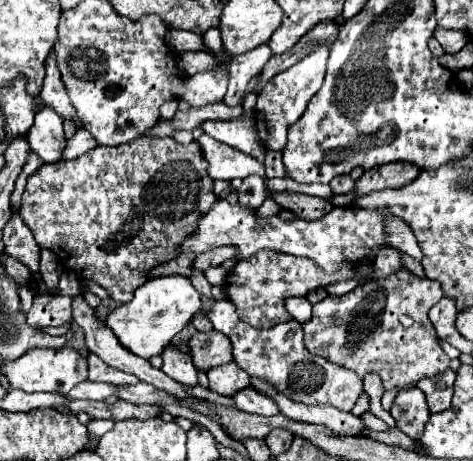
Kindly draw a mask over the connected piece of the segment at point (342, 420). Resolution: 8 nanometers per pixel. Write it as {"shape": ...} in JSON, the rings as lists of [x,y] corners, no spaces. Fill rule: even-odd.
{"shape":[[[250,376],[250,386],[256,388],[258,392],[266,394],[268,398],[272,398],[278,408],[280,414],[284,414],[290,420],[296,422],[310,422],[310,424],[322,424],[326,428],[330,428],[336,434],[346,434],[346,436],[360,436],[360,432],[366,428],[362,424],[362,420],[350,412],[342,412],[330,404],[300,404],[296,400],[290,400],[288,396],[276,392],[276,388],[256,376]]]}

